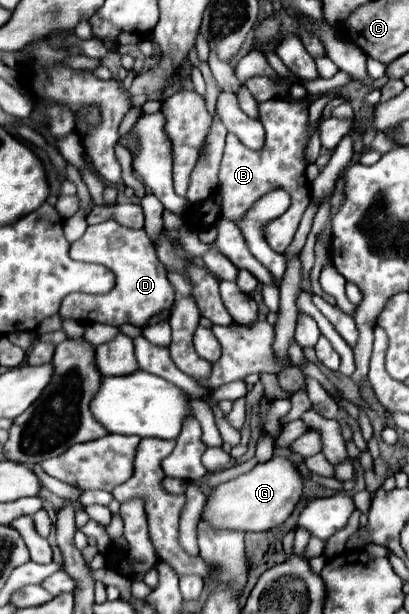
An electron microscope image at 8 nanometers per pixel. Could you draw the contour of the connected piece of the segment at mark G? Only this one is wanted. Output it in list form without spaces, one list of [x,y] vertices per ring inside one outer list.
[[[280,456],[264,464],[256,464],[250,472],[218,484],[206,498],[200,520],[216,530],[238,530],[238,532],[264,532],[280,526],[292,512],[302,494],[302,478],[296,466]]]

